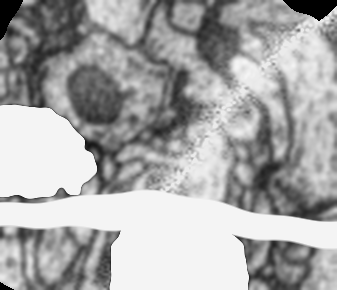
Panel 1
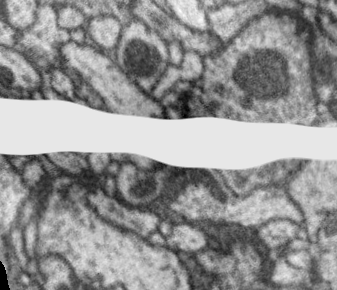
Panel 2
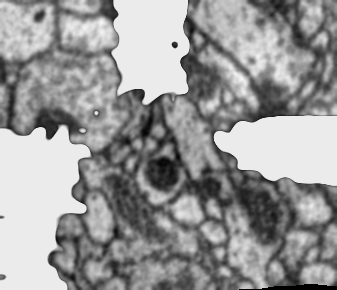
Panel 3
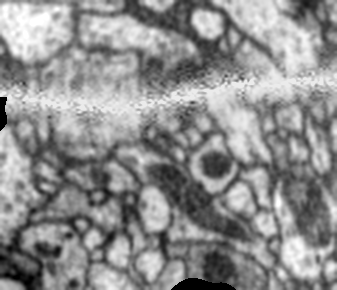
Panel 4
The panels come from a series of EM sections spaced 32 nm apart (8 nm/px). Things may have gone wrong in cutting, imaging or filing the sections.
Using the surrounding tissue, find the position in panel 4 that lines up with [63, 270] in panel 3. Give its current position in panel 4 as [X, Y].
[117, 268]

